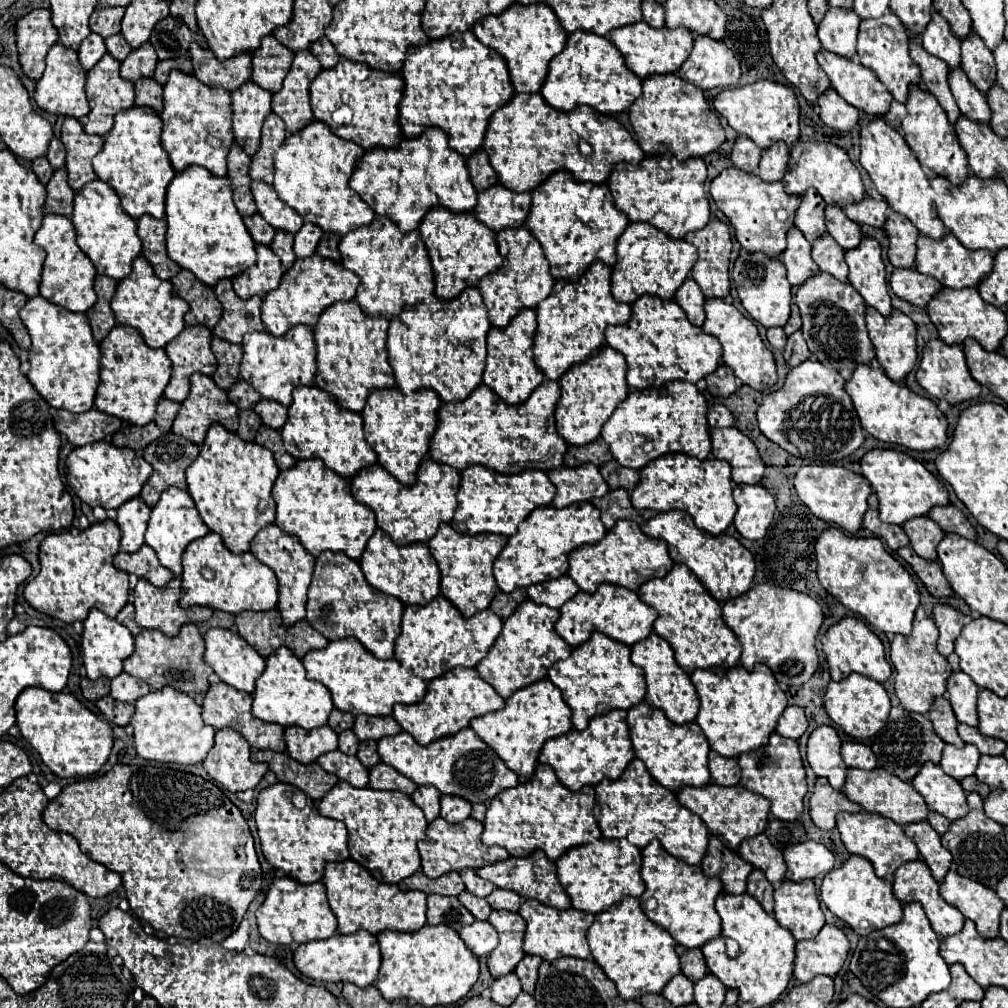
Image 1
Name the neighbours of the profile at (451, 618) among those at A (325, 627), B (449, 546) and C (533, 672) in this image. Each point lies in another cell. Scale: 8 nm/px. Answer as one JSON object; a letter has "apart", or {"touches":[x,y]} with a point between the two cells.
{"A":{"touches":[399,631]},"B":{"touches":[457,607]},"C":{"touches":[490,646]}}

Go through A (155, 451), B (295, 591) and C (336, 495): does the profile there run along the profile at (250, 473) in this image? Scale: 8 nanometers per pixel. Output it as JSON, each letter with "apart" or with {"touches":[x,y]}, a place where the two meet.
{"A":{"touches":[189,465]},"B":{"touches":[257,533]},"C":{"touches":[273,497]}}

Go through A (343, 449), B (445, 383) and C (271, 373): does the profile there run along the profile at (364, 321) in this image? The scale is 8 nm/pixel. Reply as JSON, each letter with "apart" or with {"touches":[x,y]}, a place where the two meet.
{"A":{"touches":[335,399]},"B":{"touches":[387,354]},"C":{"touches":[315,355]}}

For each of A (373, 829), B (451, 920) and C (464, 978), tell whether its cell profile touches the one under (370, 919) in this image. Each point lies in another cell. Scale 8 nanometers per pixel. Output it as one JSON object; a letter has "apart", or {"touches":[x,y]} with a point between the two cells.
{"A":{"touches":[371,873]},"B":{"touches":[426,908]},"C":{"touches":[401,930]}}

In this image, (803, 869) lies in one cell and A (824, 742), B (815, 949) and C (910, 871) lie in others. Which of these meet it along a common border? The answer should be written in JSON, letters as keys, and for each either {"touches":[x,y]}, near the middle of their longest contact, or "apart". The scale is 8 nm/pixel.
{"A":"apart","B":"apart","C":"apart"}

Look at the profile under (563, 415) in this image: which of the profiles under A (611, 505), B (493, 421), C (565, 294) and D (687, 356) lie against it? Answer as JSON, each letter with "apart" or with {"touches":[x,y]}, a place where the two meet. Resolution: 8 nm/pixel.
{"A":"apart","B":{"touches":[554,416]},"C":{"touches":[583,361]},"D":{"touches":[625,362]}}

